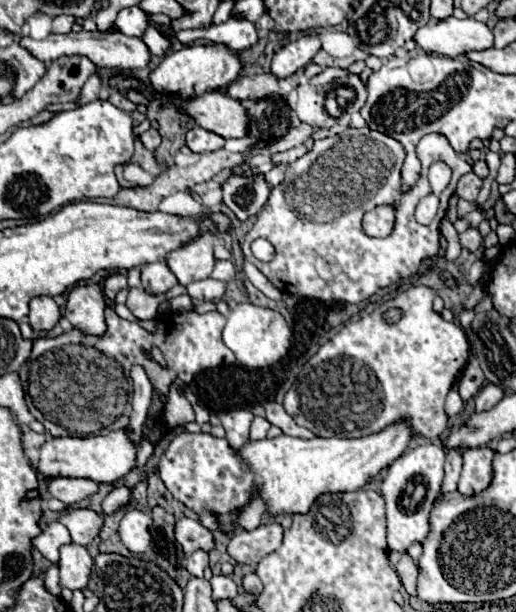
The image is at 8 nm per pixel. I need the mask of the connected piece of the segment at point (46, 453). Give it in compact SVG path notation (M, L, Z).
M125 430L89 438L51 438L41 446L41 458L37 464L39 488L29 490L25 498L47 498L45 480L49 478L89 478L99 484L115 482L135 466L135 448L137 446L127 438Z

